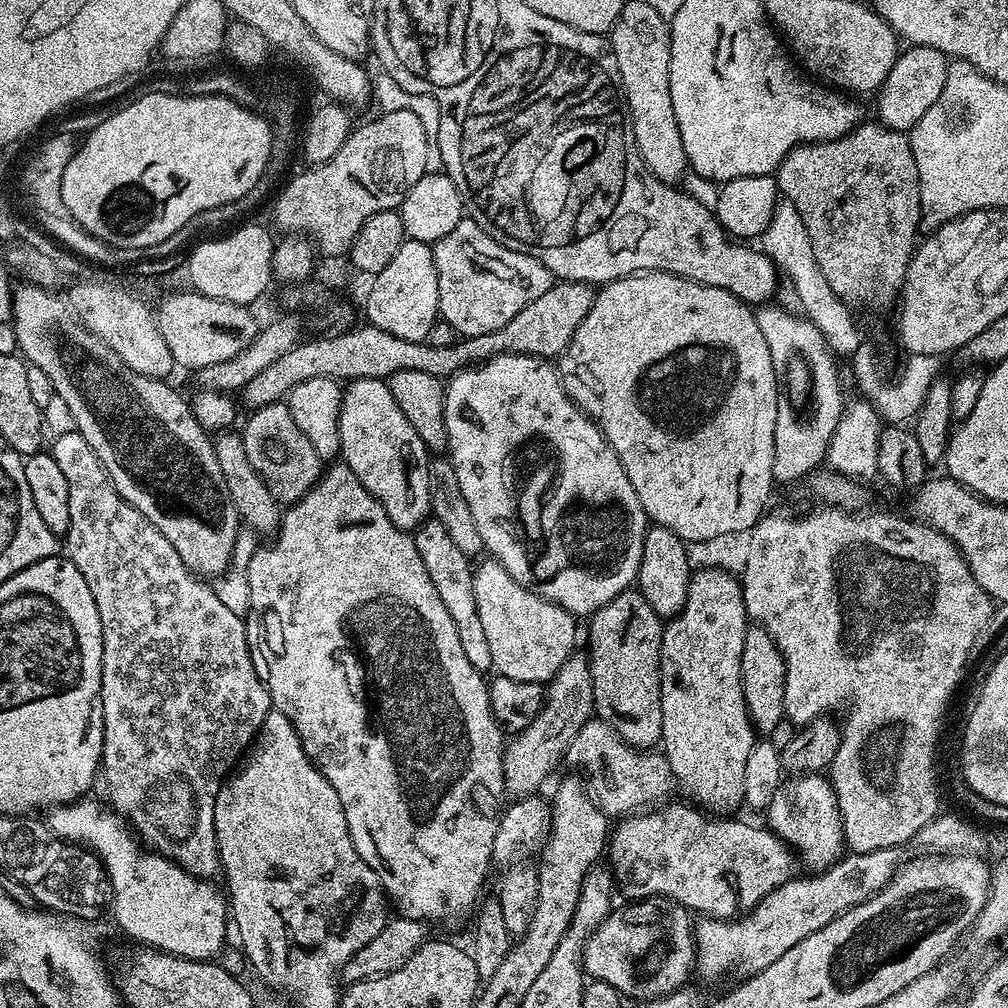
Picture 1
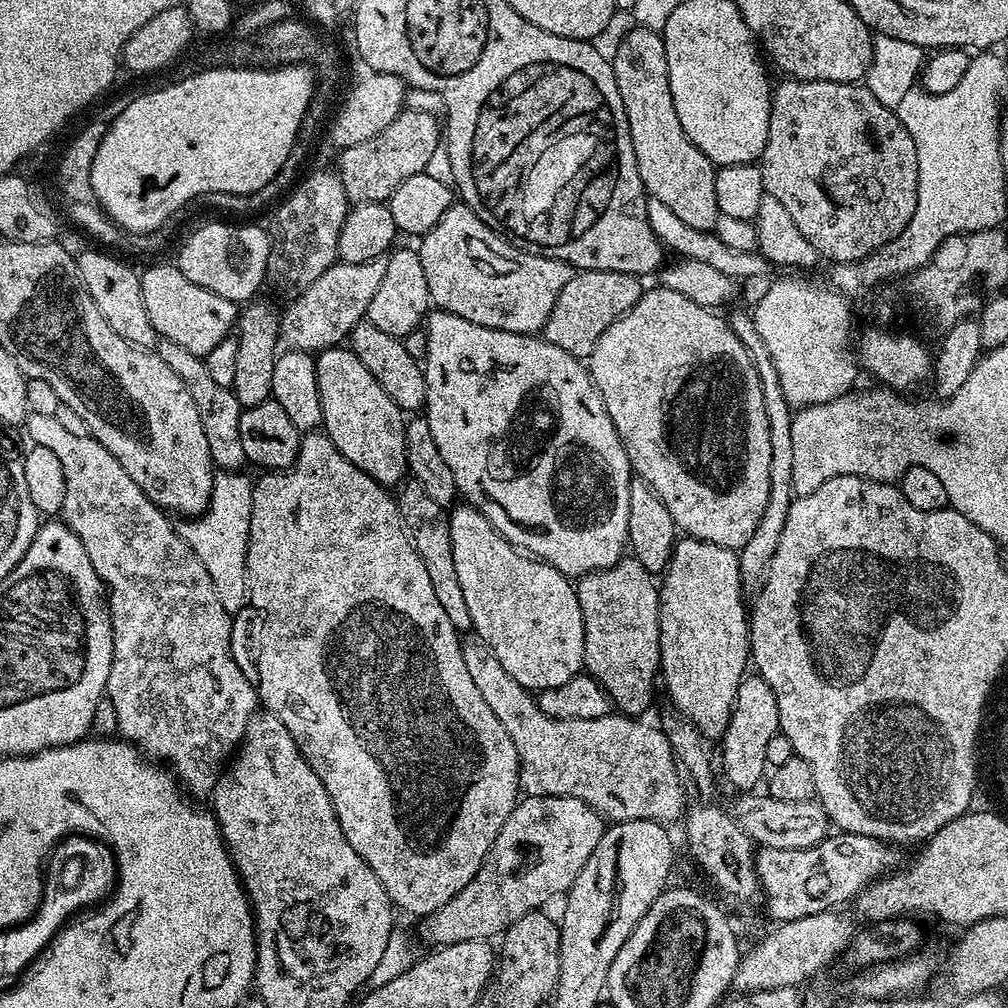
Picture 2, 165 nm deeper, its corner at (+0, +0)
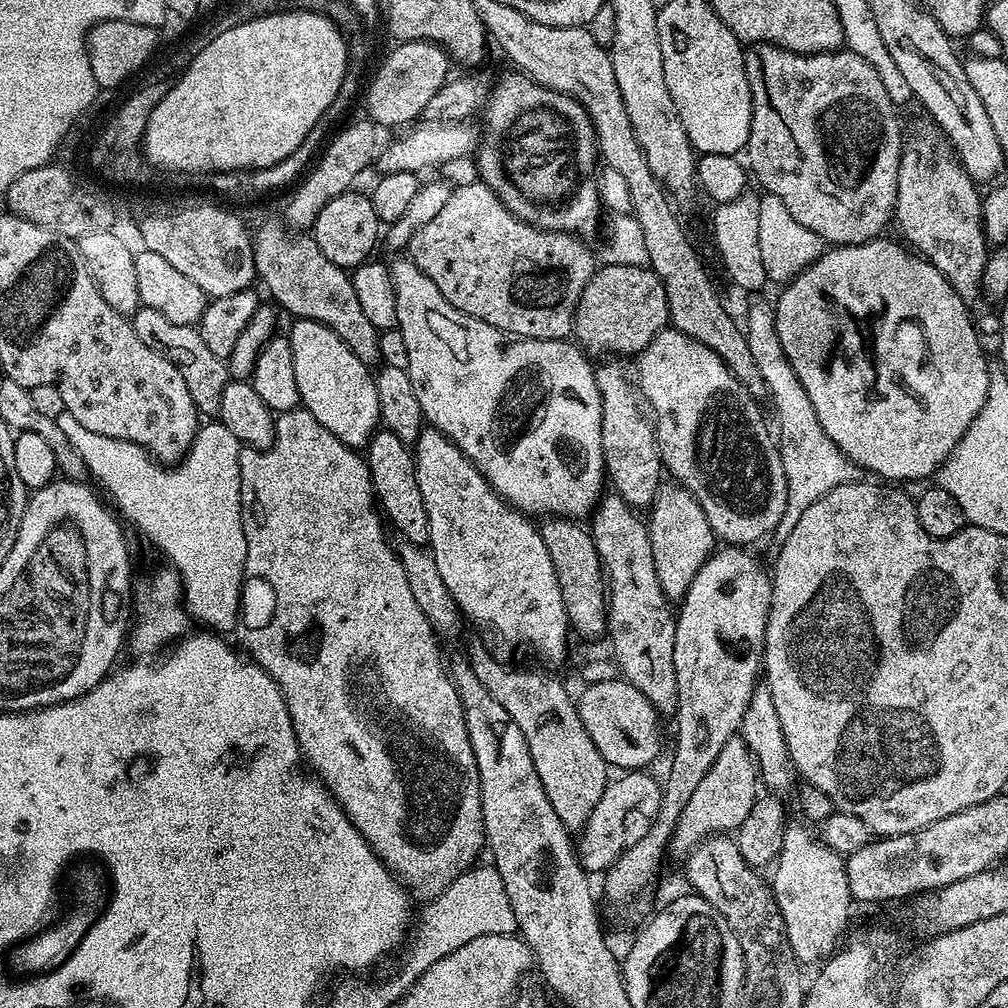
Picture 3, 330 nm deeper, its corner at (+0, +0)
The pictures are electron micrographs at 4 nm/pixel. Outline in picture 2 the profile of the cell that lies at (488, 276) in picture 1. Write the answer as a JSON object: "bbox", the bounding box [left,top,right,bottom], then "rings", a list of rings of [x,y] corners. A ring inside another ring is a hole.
{"bbox":[418,202,574,336],"rings":[[[463,202],[453,203],[452,207],[446,210],[446,214],[442,214],[442,218],[438,218],[436,225],[424,233],[419,241],[418,251],[420,253],[420,261],[422,262],[422,271],[426,273],[429,301],[439,311],[458,314],[458,318],[466,318],[466,322],[474,322],[478,326],[486,326],[494,330],[502,330],[503,332],[517,332],[523,336],[539,333],[543,329],[545,322],[550,318],[550,310],[554,310],[554,302],[558,302],[558,294],[562,294],[562,286],[566,286],[566,282],[570,282],[570,278],[574,274],[573,268],[566,262],[555,260],[554,258],[546,258],[538,254],[530,254],[520,248],[515,248],[509,240],[505,240],[490,226],[486,226],[486,222],[482,222],[482,218],[478,218],[478,214],[474,214],[474,210],[470,210],[468,205]]]}

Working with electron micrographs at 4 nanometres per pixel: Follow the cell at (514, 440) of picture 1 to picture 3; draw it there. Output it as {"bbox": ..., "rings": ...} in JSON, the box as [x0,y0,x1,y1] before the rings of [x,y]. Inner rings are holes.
{"bbox":[390,258,606,521],"rings":[[[411,258],[403,259],[391,261],[390,264],[394,298],[398,306],[396,327],[400,329],[402,338],[406,342],[406,350],[410,357],[407,371],[410,382],[413,383],[414,394],[417,395],[423,419],[431,427],[437,428],[446,438],[450,438],[450,442],[454,442],[454,446],[458,446],[458,450],[462,450],[462,454],[466,454],[466,458],[470,458],[472,465],[487,478],[488,485],[517,512],[525,513],[532,518],[540,516],[539,518],[567,518],[575,521],[579,521],[580,516],[591,517],[596,505],[602,499],[602,493],[605,491],[604,484],[606,488],[606,469],[600,433],[602,430],[600,395],[596,386],[595,373],[591,366],[590,368],[588,366],[587,358],[589,357],[575,343],[568,340],[522,340],[458,310],[450,302],[446,302],[442,290],[438,290],[438,286],[434,286],[434,282],[430,282],[430,278],[422,274],[422,270],[418,270],[418,266]]]}

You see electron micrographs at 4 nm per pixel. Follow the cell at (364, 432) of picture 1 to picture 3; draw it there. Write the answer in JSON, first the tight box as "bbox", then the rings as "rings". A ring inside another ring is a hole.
{"bbox":[287,318,381,449],"rings":[[[299,318],[293,319],[291,323],[292,332],[287,333],[287,338],[294,354],[294,378],[298,382],[302,407],[314,414],[314,418],[318,418],[318,422],[322,422],[322,426],[334,434],[334,438],[350,448],[363,449],[381,423],[375,375],[369,365],[360,361],[358,354],[354,354],[354,350],[350,350],[350,346],[346,346],[346,342],[342,342],[342,338],[338,338],[338,334],[334,334],[334,330],[325,324]]]}

